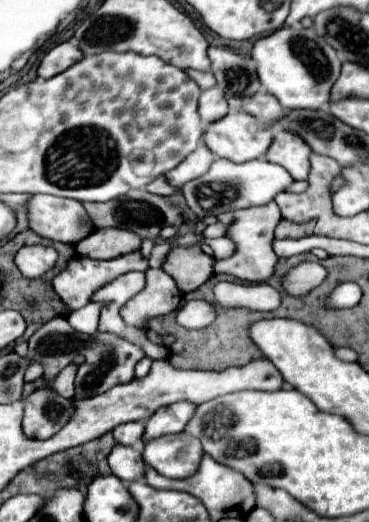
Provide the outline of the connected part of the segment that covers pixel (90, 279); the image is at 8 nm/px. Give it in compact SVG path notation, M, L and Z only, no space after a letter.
M129 253L119 259L111 259L111 261L97 261L97 259L77 255L67 263L65 271L61 271L61 275L53 279L53 287L57 289L57 295L65 301L65 305L71 311L75 311L75 309L81 309L83 305L87 305L91 301L91 297L95 295L95 291L99 287L111 283L111 279L117 279L119 275L125 275L127 271L145 271L147 267L149 267L147 261L139 253Z

